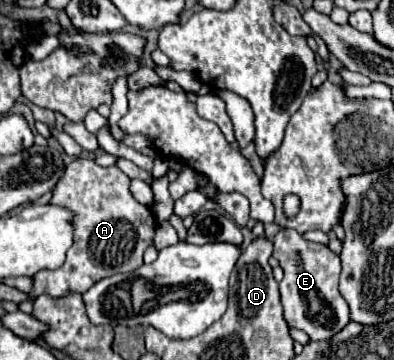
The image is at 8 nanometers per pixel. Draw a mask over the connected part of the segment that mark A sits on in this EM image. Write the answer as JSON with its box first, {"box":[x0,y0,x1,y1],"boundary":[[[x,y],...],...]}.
{"box":[29,157,157,299],"boundary":[[[77,157],[65,167],[49,203],[65,207],[73,213],[71,225],[75,241],[59,269],[41,271],[33,277],[35,289],[29,293],[31,299],[37,297],[37,293],[47,293],[53,299],[65,297],[67,293],[83,293],[99,279],[115,273],[129,273],[143,265],[143,253],[149,245],[153,245],[157,223],[149,207],[135,203],[129,185],[131,179],[119,171],[117,165],[99,167],[89,157]]]}

